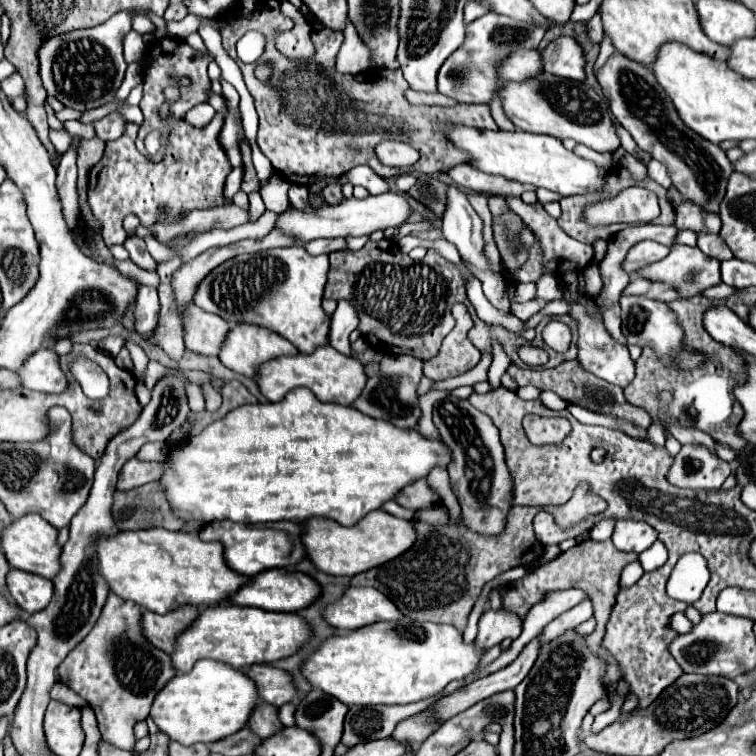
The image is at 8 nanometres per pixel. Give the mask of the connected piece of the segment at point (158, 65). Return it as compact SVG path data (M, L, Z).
M163 38L163 40L155 42L155 44L147 50L147 62L145 62L145 66L143 66L145 92L143 92L143 100L141 100L141 104L139 104L144 118L135 140L137 150L139 150L141 154L146 157L149 156L143 141L147 134L153 132L153 130L163 130L163 122L159 120L157 110L159 110L159 106L165 102L163 90L165 90L167 86L175 84L173 74L175 74L175 76L191 76L191 80L193 80L191 86L179 88L181 96L179 96L179 100L177 100L175 104L171 104L171 114L173 114L173 118L183 118L185 112L187 112L191 106L195 106L195 104L199 104L199 102L207 102L207 88L211 86L211 80L209 80L209 76L207 76L207 64L209 64L211 60L213 60L211 54L201 56L201 54L195 52L189 44L185 44L185 42L179 42L179 44L177 44L177 40L173 40L173 38Z

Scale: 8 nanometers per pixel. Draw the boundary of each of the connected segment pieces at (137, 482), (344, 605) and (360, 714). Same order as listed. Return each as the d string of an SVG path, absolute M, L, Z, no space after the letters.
M131 458L123 470L119 472L119 482L117 482L117 490L133 490L139 488L147 482L159 480L163 476L163 464L159 462L141 462L137 458Z
M349 588L339 602L325 608L323 616L331 626L335 626L339 630L357 630L357 628L363 628L363 626L369 626L375 622L403 618L403 614L397 610L397 606L375 588Z
M429 698L405 706L351 706L345 716L345 732L341 742L351 748L361 742L387 738L401 720L425 710L435 700L437 698Z

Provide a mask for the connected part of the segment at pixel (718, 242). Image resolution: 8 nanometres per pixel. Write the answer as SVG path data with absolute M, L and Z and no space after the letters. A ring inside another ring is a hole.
M699 234L697 246L701 248L703 254L707 254L711 258L717 258L717 260L729 260L729 258L733 258L733 252L723 242L723 238L717 236L717 234Z

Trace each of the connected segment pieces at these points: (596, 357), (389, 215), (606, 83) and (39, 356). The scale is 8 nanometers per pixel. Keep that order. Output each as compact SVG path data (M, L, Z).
M575 302L571 304L571 316L579 322L579 342L577 342L577 346L579 346L579 362L581 362L581 366L585 366L585 370L589 370L591 374L595 374L599 378L603 378L603 380L607 380L607 382L611 382L615 386L625 388L635 376L635 366L633 366L631 356L629 356L627 346L615 342L607 334L605 326L603 326L603 320L601 318L591 318L581 304L575 304Z
M385 192L379 196L369 196L365 200L345 200L337 206L329 206L323 204L319 206L313 214L305 214L299 212L295 208L291 208L289 212L279 214L275 228L283 230L285 234L291 234L293 238L297 238L297 242L309 242L311 238L335 238L335 236L365 236L371 234L375 230L387 230L387 228L399 228L401 224L405 224L411 216L411 206L407 202L407 198L403 194L395 194L395 192Z
M615 52L597 72L597 80L603 86L603 94L607 96L617 122L633 136L641 150L649 152L655 160L665 164L673 186L681 192L681 196L701 210L719 214L719 204L725 196L733 164L717 144L711 144L683 124L655 74L647 66Z
M53 350L35 352L23 364L23 370L19 370L19 376L25 388L39 390L39 392L61 394L69 386L65 372L59 366L59 356Z

